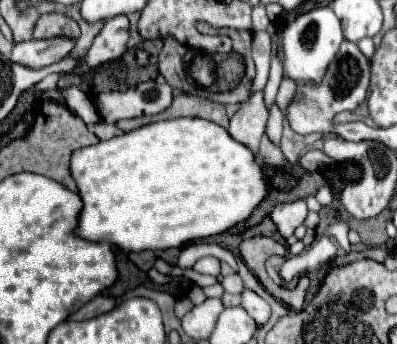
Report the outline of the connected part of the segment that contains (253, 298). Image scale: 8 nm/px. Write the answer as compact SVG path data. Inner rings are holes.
M244 288L242 292L242 308L254 318L258 326L262 326L270 318L270 306L266 300L262 300L256 292Z

